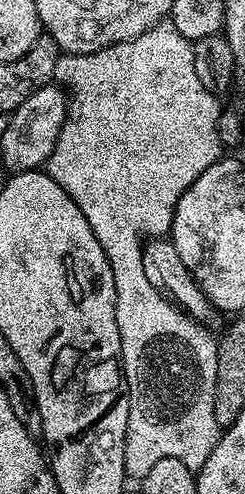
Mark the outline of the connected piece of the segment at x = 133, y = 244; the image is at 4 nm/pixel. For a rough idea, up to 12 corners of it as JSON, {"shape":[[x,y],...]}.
{"shape":[[164,22],[60,55],[45,165],[109,258],[128,477],[205,466],[216,337],[145,278],[213,162]]}

